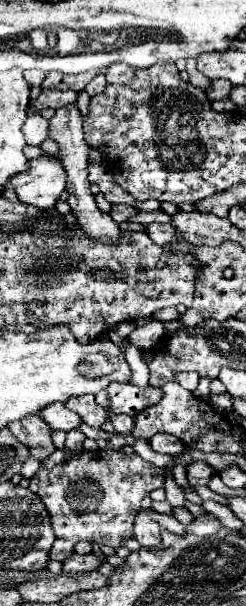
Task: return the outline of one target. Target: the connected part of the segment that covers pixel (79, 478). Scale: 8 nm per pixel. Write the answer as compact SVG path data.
M82 451L76 453L70 461L66 461L64 465L58 465L50 471L40 469L36 473L36 477L30 481L30 491L34 491L42 503L46 505L48 513L50 513L50 521L52 521L52 529L56 533L56 541L50 549L50 559L56 561L66 561L68 555L72 555L74 545L78 541L90 541L90 543L98 543L100 547L112 547L118 549L124 545L126 539L134 537L134 519L138 515L138 511L142 509L140 501L154 489L164 487L164 473L162 469L146 463L140 455L132 453L126 455L122 451Z

